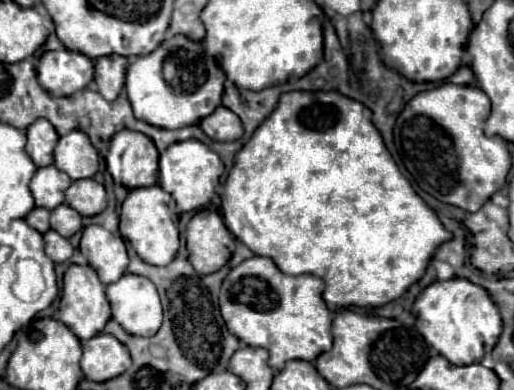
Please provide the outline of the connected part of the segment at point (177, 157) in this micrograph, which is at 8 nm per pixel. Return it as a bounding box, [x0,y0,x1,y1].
[160,139,224,213]

